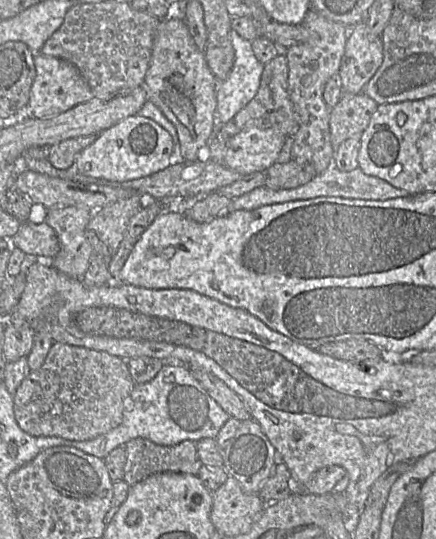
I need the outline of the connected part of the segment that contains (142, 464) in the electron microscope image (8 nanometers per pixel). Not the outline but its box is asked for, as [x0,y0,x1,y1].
[123,437,203,486]

